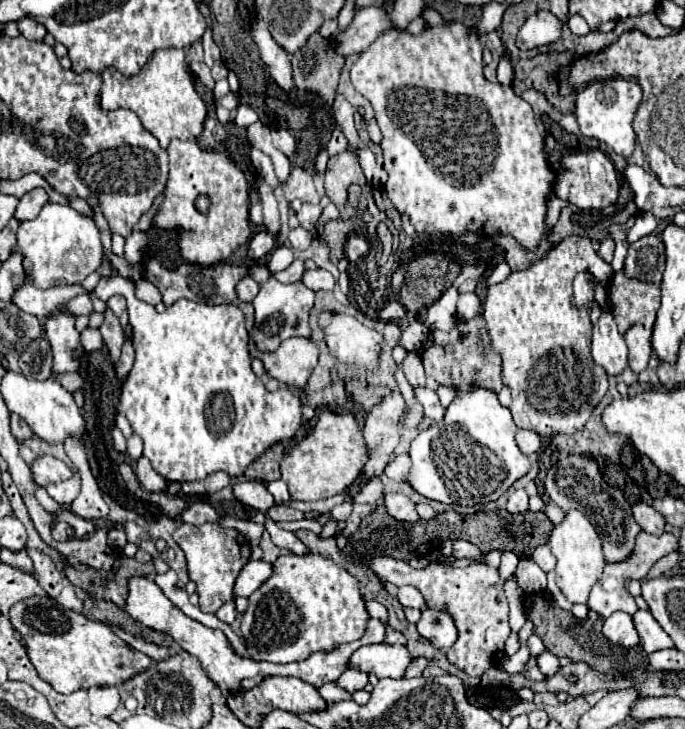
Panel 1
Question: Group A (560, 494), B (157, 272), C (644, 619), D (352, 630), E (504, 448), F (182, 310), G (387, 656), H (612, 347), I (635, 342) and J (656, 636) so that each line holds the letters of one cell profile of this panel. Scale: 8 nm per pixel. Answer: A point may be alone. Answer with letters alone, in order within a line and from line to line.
A
B
C J
D
E
F
G
H
I

